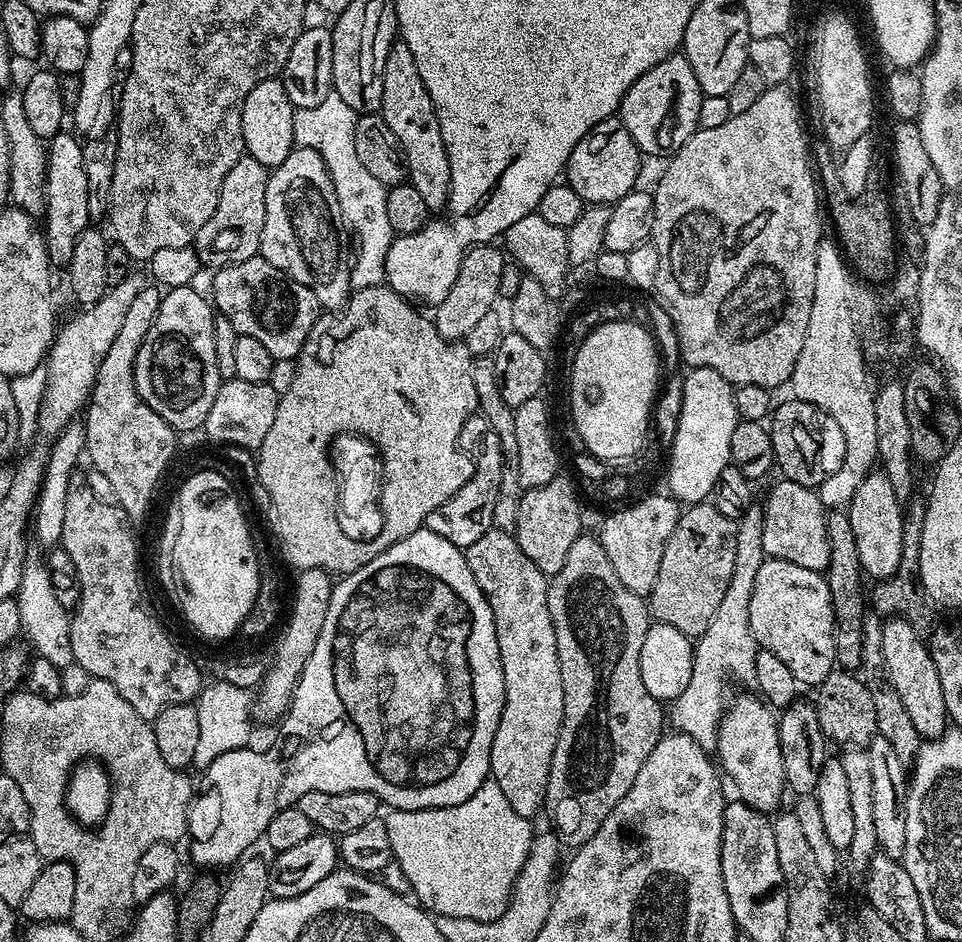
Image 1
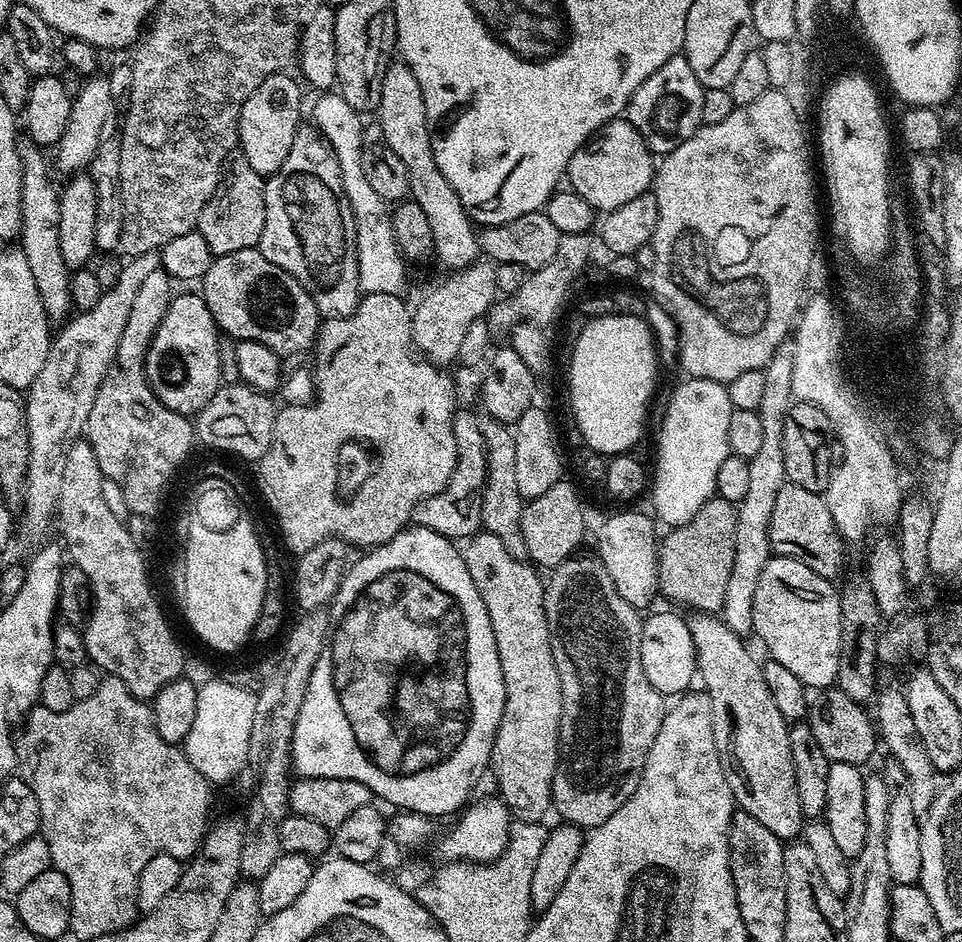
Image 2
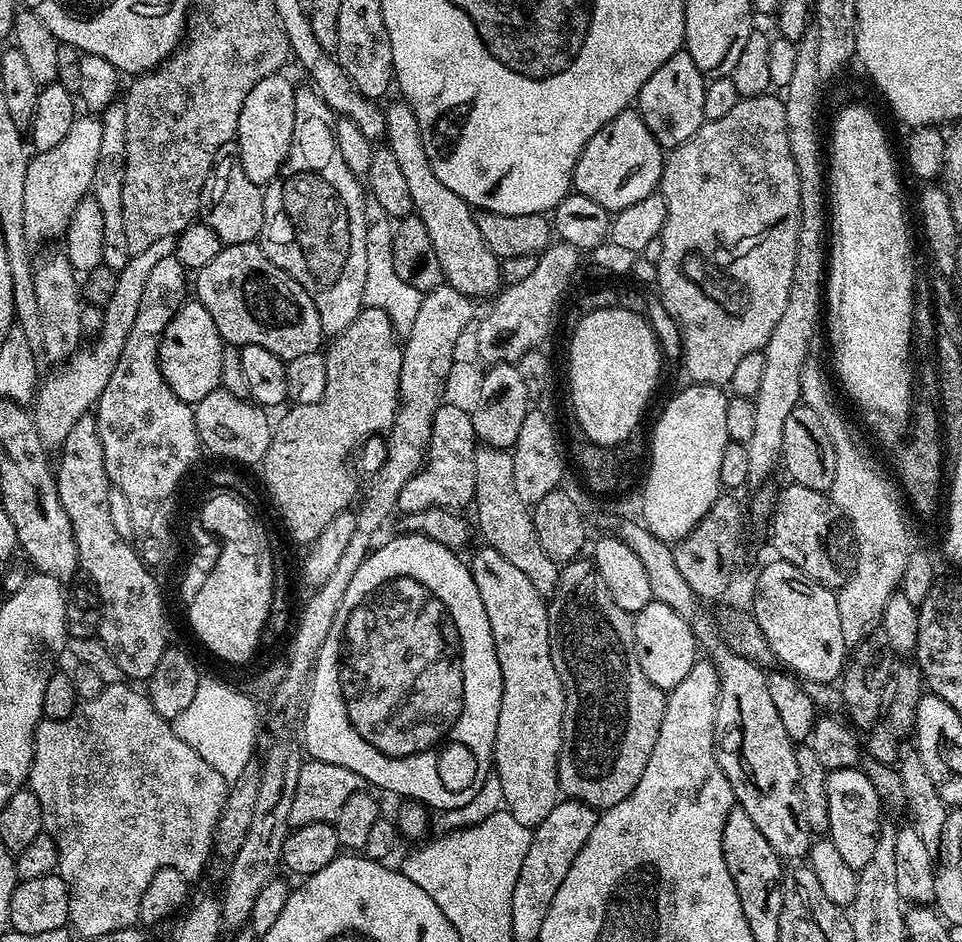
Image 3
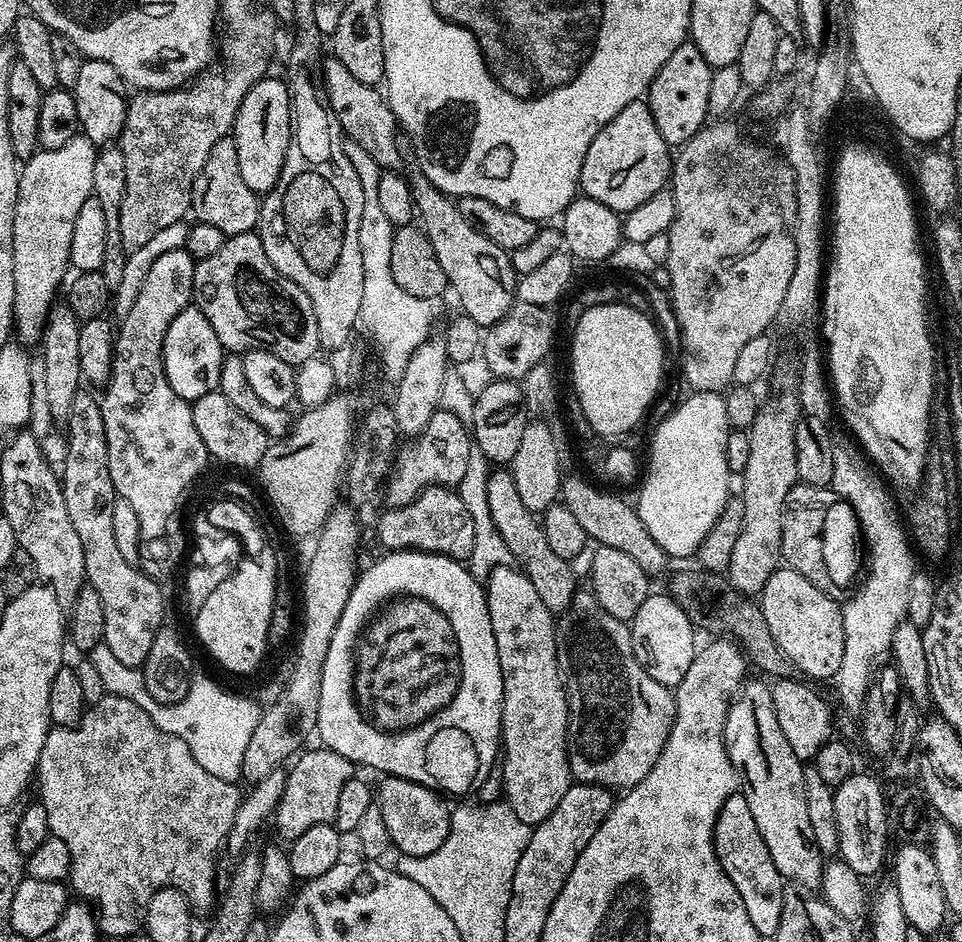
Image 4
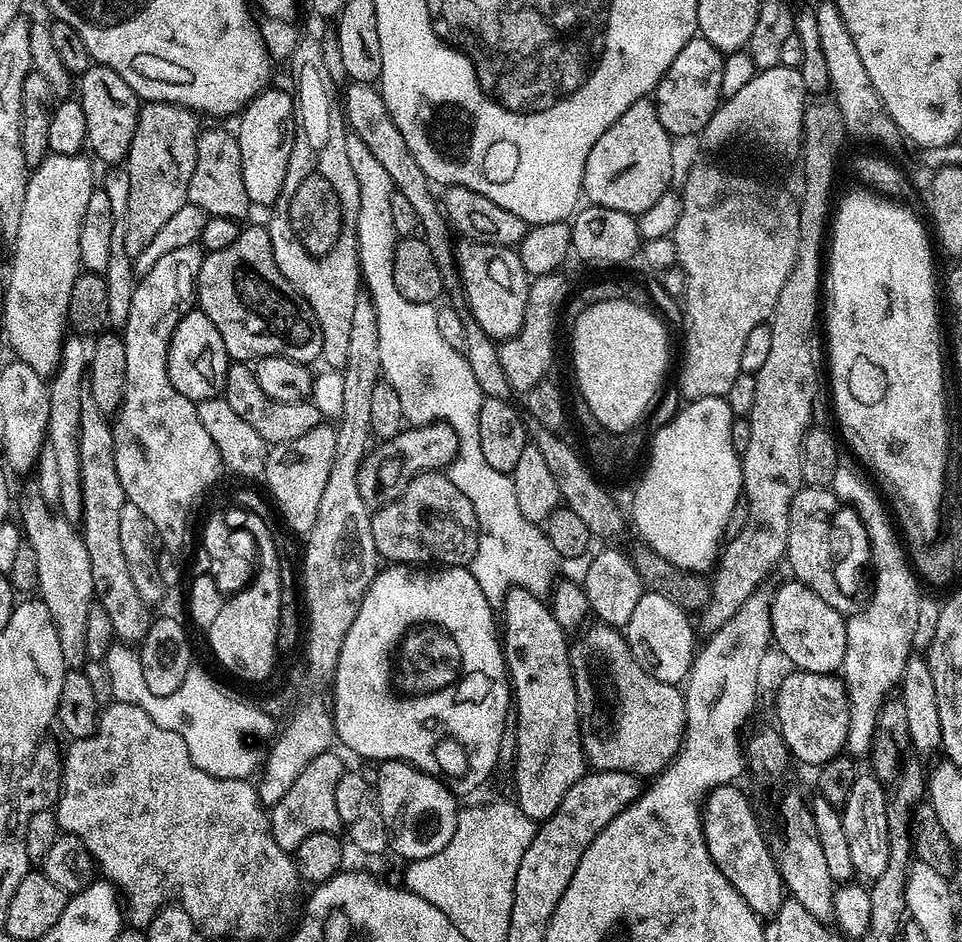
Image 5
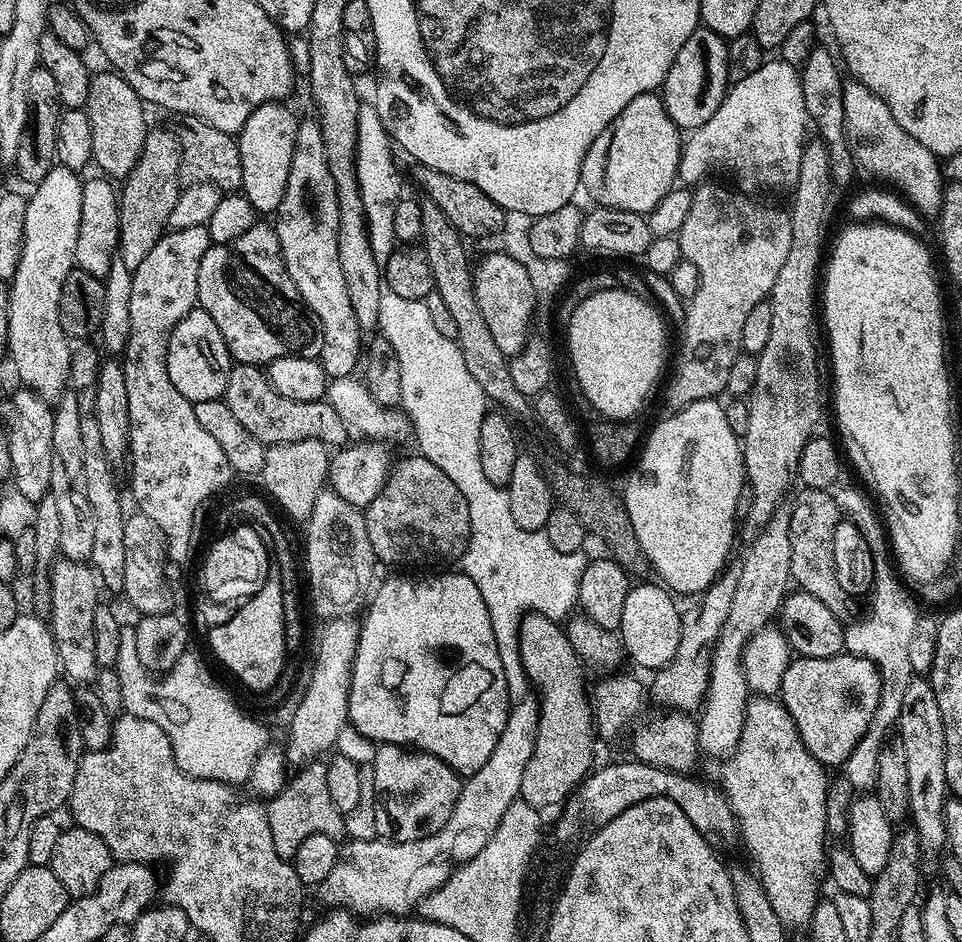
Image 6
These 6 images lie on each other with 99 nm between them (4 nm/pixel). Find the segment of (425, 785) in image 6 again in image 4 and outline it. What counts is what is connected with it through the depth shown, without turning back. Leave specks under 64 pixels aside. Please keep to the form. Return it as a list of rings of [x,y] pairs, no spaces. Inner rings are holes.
[[[385,775],[378,788],[378,805],[382,814],[382,819],[386,822],[386,830],[389,831],[391,847],[397,848],[397,853],[405,856],[425,856],[434,854],[442,842],[446,842],[448,832],[452,828],[452,814],[449,805],[444,805],[445,797],[436,788],[427,788],[418,782],[410,782],[401,776]]]

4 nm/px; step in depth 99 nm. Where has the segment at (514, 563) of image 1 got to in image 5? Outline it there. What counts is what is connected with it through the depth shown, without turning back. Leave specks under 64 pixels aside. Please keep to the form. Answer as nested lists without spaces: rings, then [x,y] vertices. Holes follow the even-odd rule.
[[[511,588],[502,605],[502,647],[504,667],[508,669],[508,682],[514,701],[514,728],[516,724],[516,796],[514,803],[526,818],[543,822],[562,806],[566,790],[586,775],[586,761],[580,741],[580,715],[578,698],[574,690],[572,667],[568,657],[569,637],[566,629],[558,626],[551,607],[541,597],[525,588]]]

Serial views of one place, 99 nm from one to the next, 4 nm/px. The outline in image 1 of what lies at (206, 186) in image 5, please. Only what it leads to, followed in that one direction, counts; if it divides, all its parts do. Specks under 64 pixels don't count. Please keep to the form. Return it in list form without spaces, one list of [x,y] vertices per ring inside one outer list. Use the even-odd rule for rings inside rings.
[[[245,154],[234,162],[222,190],[218,194],[218,206],[210,214],[210,222],[198,230],[194,247],[201,265],[213,270],[234,266],[238,262],[257,259],[262,242],[262,230],[266,222],[266,186],[270,169],[262,166],[258,158]]]

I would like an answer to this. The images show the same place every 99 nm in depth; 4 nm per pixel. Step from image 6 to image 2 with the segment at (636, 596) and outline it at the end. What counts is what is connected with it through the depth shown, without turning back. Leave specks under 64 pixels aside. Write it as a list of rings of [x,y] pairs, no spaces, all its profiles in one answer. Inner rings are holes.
[[[656,612],[645,615],[640,626],[640,657],[642,670],[661,696],[676,698],[693,687],[692,679],[698,676],[696,666],[696,647],[690,638],[687,619],[676,612]]]

